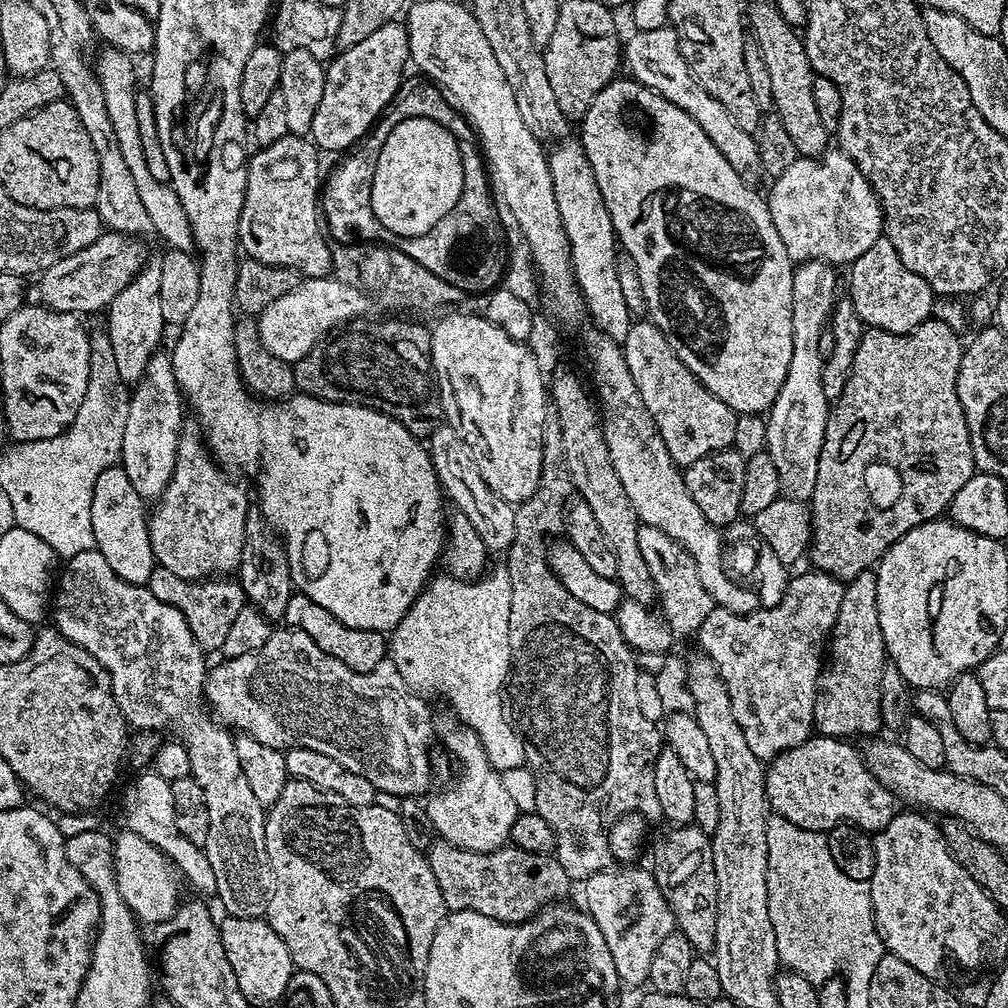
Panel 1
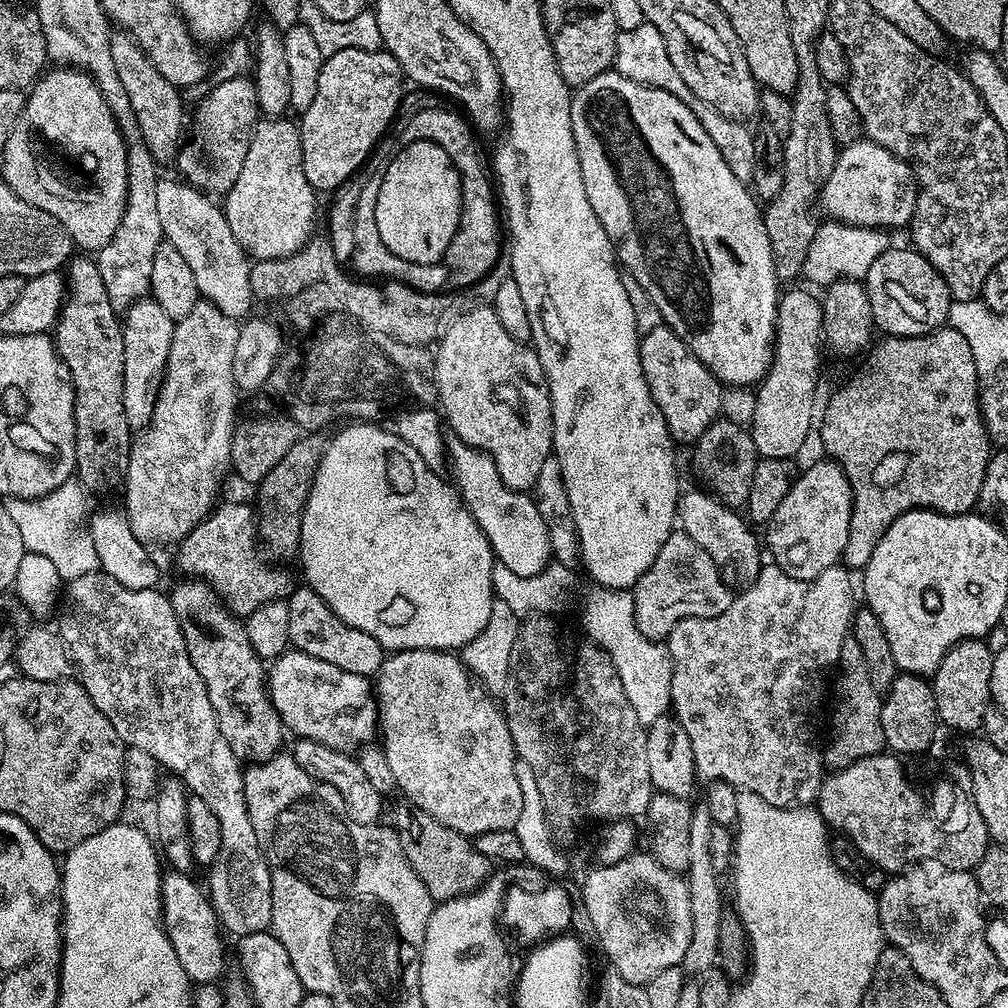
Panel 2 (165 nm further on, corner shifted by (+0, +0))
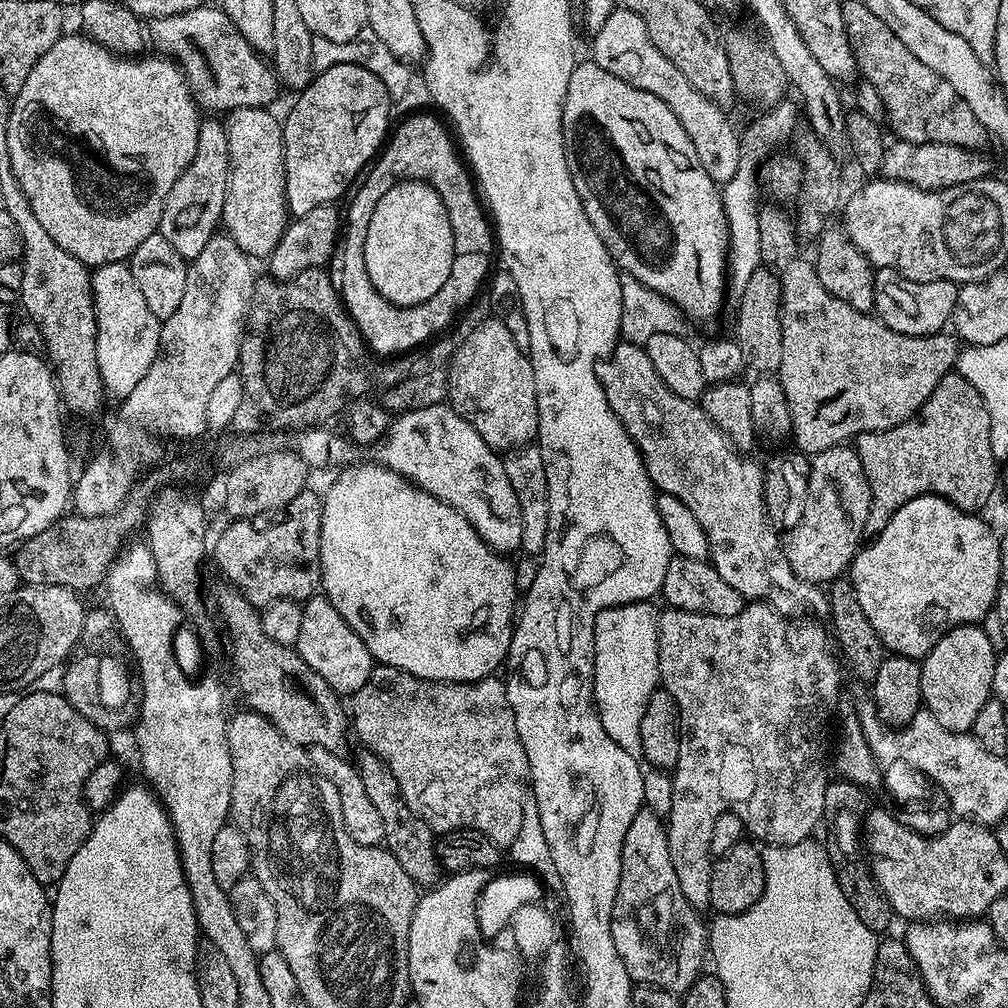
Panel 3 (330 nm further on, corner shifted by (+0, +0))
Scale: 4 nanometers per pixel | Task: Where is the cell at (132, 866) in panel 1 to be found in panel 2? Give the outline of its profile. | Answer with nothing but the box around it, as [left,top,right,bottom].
[160,870,226,985]

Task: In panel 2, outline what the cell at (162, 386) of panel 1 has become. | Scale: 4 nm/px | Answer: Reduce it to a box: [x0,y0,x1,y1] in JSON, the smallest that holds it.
[123,298,175,430]

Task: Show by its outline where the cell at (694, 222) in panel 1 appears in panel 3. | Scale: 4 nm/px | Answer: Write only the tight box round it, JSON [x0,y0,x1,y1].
[562,62,729,321]

